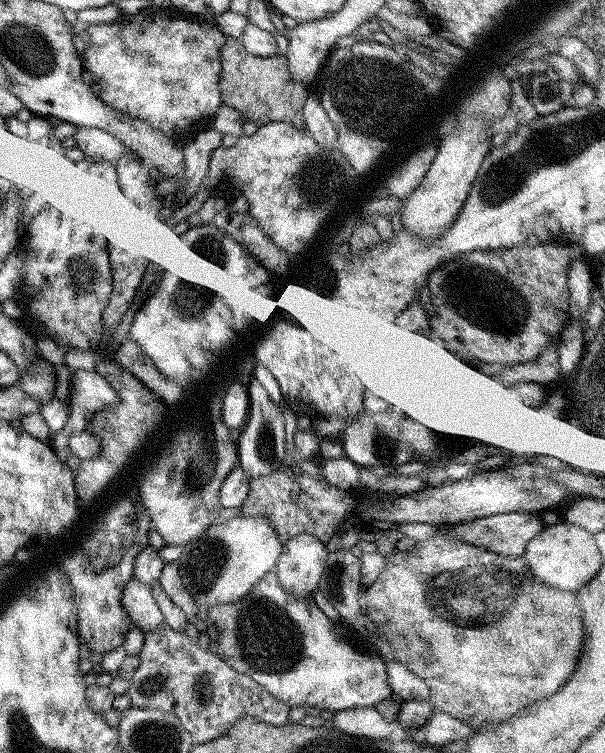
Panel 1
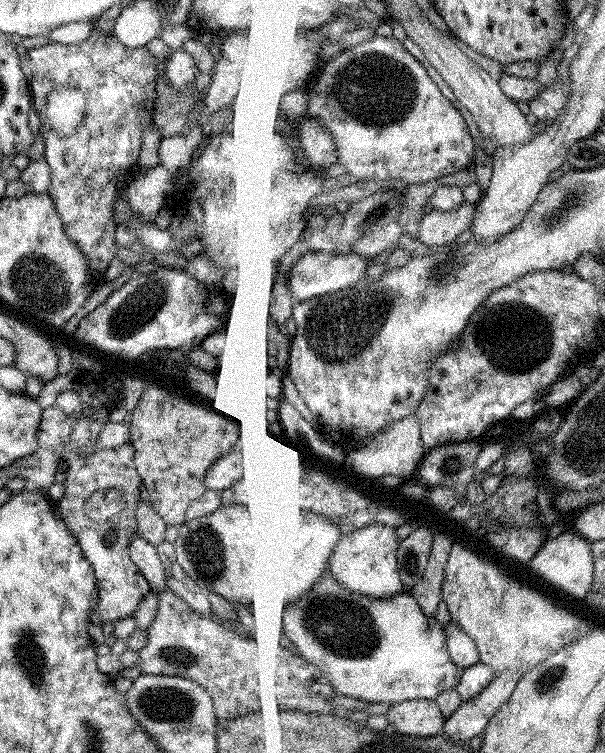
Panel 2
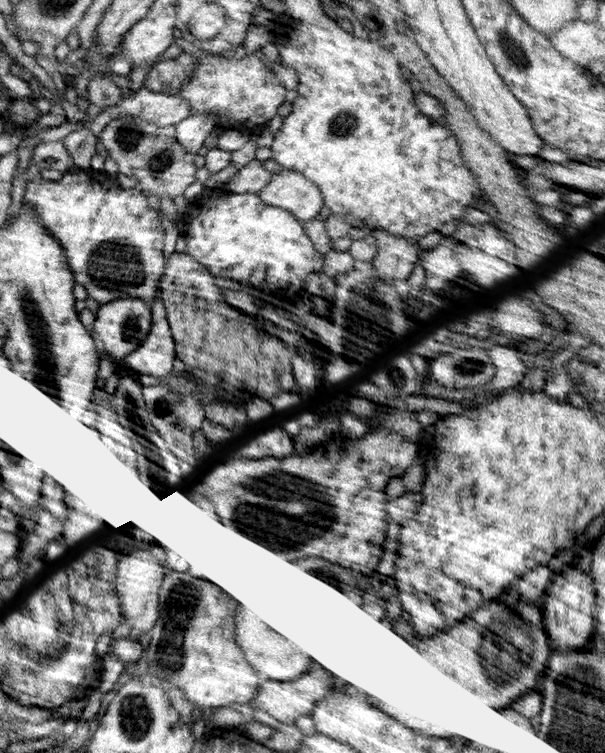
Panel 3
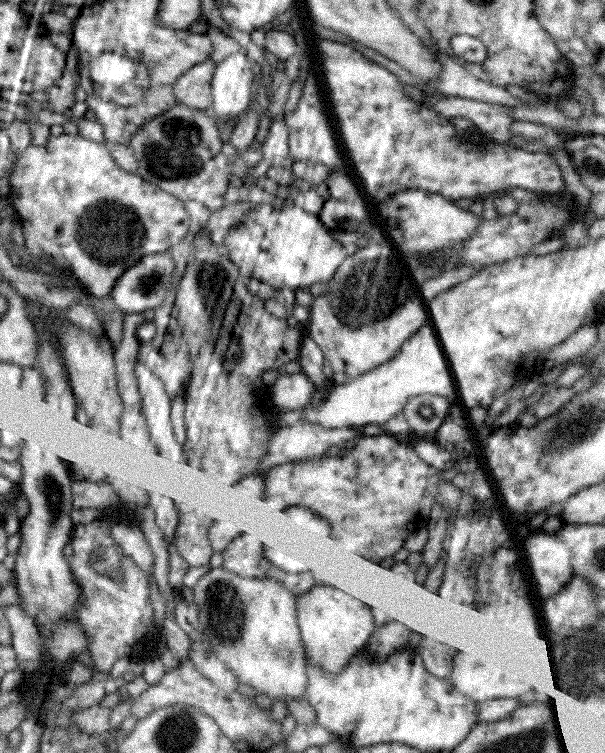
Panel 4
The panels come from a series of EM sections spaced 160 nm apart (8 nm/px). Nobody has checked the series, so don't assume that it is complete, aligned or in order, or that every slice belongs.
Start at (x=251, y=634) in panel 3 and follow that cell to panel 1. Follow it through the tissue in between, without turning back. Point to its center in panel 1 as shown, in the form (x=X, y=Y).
(x=300, y=570)

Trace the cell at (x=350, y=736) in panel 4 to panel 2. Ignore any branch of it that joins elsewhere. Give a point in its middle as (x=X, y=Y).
(x=381, y=647)

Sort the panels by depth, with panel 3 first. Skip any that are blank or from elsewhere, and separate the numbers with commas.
3, 4, 2, 1

